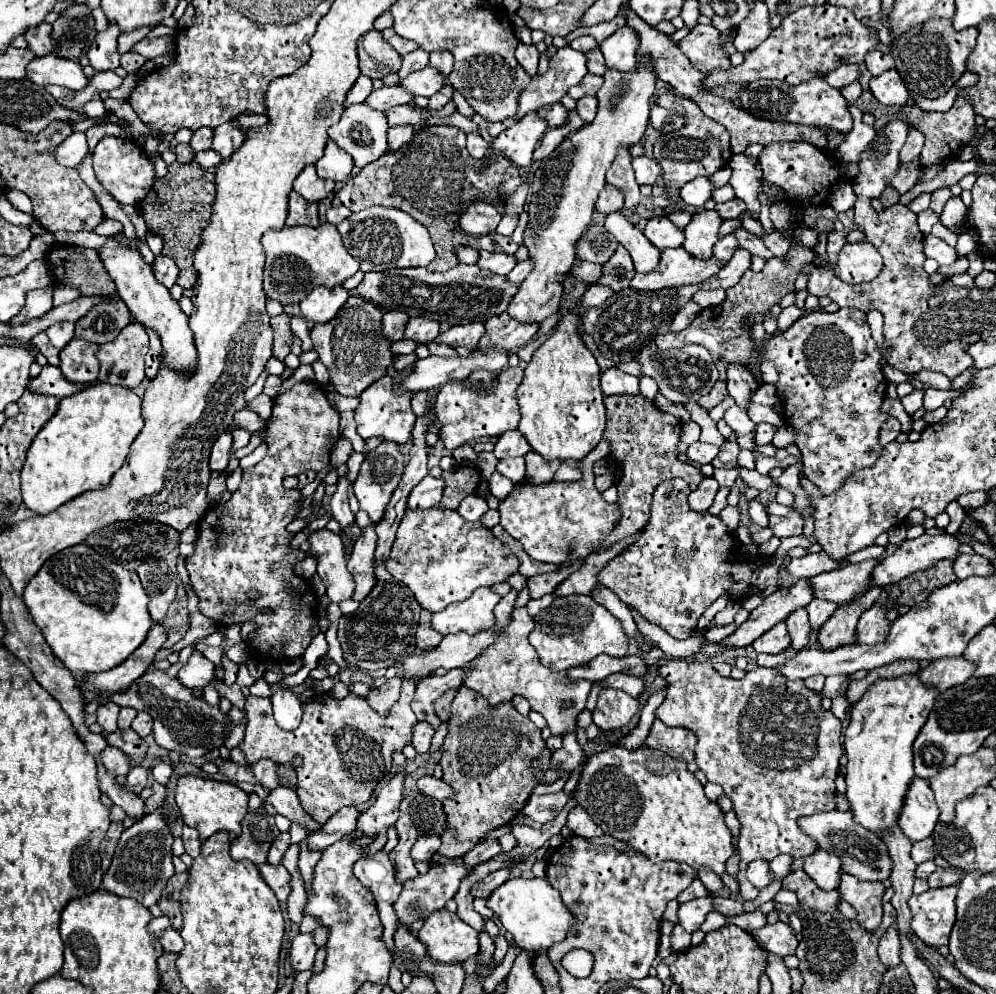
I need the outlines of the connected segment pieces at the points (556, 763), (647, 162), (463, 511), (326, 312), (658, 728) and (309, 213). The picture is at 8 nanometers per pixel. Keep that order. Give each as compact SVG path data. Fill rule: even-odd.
M571 731L563 737L563 747L557 751L551 751L549 769L555 769L559 777L569 775L573 769L577 769L583 761L583 749L577 743L577 733Z
M641 155L641 157L631 157L631 165L633 165L633 171L635 171L635 179L639 185L643 183L649 183L653 185L661 173L661 167L657 161Z
M467 495L463 501L461 501L461 505L459 505L459 515L461 517L465 517L467 521L479 521L479 517L487 511L489 507L487 507L487 501L483 499L483 497L479 497L479 495Z
M317 287L301 301L301 313L311 323L327 323L337 315L347 297L349 293L343 287L335 287L333 291Z
M657 719L653 723L653 727L651 727L651 733L649 733L645 745L647 747L653 747L653 749L661 749L661 751L665 751L667 755L671 755L675 759L687 761L689 771L691 773L697 771L697 765L695 765L695 745L697 745L697 737L691 731L687 731L683 727L663 725Z
M299 193L289 195L289 217L287 217L287 227L297 227L297 225L309 225L317 227L317 203L305 201Z

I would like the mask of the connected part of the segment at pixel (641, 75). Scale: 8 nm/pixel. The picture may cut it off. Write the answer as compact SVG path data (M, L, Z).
M637 63L637 73L607 69L605 83L597 93L597 117L565 137L565 141L545 157L533 177L529 195L529 221L523 245L529 249L533 269L519 285L507 313L521 323L541 323L559 311L563 279L577 263L575 247L593 217L593 205L605 187L605 173L613 165L621 147L631 149L641 141L649 125L649 99L655 91L655 73L649 65Z

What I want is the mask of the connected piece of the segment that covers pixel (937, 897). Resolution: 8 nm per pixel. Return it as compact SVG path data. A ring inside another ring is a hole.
M939 887L909 899L913 913L911 929L923 943L931 947L949 943L949 933L955 923L955 893L957 887Z

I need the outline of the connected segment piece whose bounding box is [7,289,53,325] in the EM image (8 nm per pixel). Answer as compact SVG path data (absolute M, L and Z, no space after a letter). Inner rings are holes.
M39 289L27 293L27 303L23 311L17 317L13 317L7 325L23 325L23 321L31 321L45 315L51 309L51 295L53 295L51 289Z

